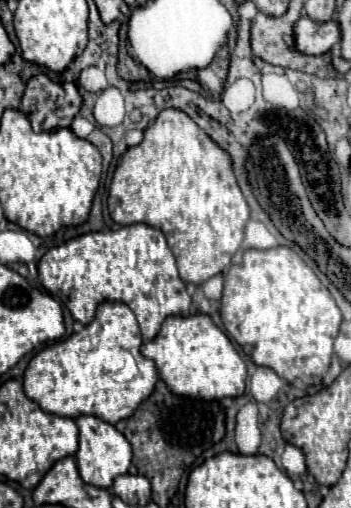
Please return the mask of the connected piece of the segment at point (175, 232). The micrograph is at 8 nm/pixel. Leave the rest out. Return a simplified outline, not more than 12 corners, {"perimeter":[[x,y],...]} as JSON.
{"perimeter":[[163,109],[115,169],[119,225],[161,229],[203,285],[243,243],[231,157]]}

